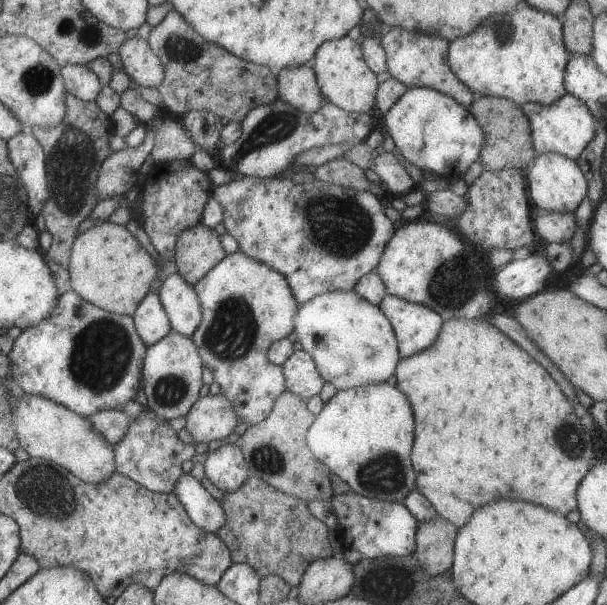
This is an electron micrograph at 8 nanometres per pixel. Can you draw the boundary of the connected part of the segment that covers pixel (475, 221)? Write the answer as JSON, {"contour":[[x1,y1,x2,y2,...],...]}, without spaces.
{"contour":[[482,168,480,176,468,185,469,202,458,221,458,231,464,238,483,249,513,251,528,248,534,252,542,248,530,216,525,171,517,168,498,171]]}

